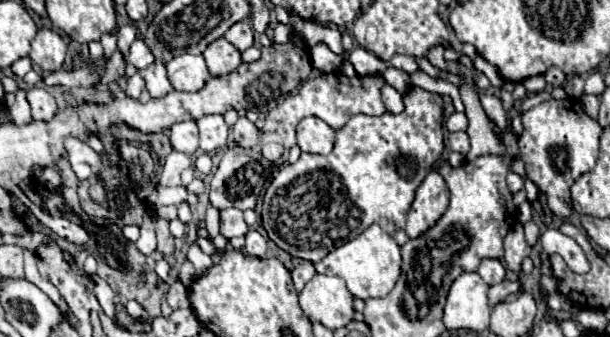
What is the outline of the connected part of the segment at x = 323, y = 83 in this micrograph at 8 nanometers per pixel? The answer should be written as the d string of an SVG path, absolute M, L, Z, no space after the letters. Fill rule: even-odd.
M336 73L334 75L320 75L318 79L308 79L302 89L296 95L290 95L284 103L280 103L278 107L274 107L266 119L264 119L264 139L274 139L284 147L282 157L286 155L286 151L296 143L296 125L300 123L302 117L320 117L322 121L326 121L332 129L342 129L348 119L352 115L364 113L364 115L382 115L384 103L380 99L380 89L384 85L382 77L354 77L352 81L342 75Z

